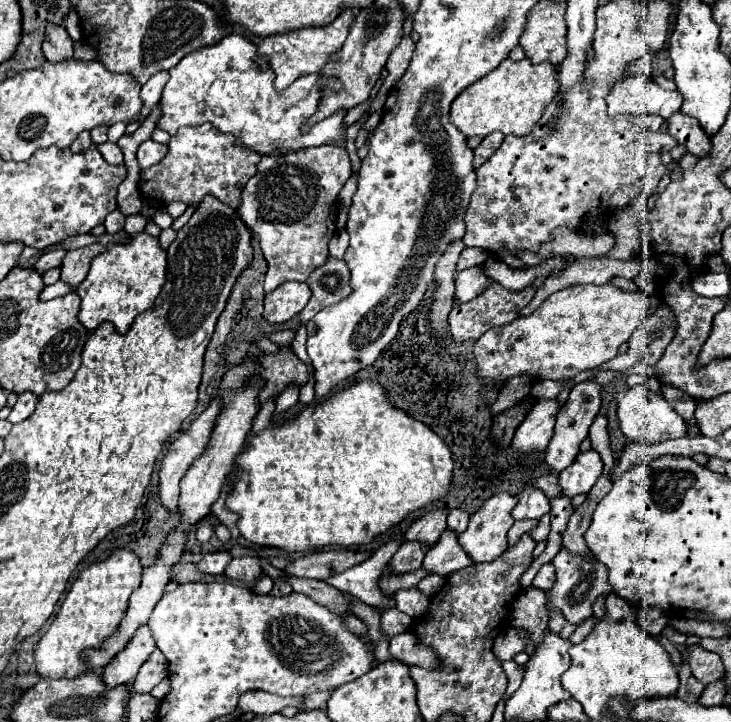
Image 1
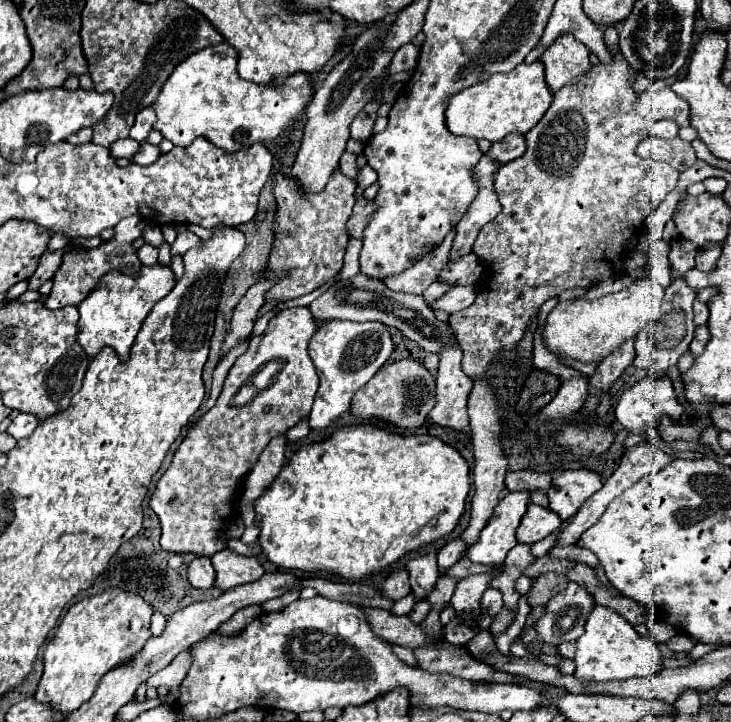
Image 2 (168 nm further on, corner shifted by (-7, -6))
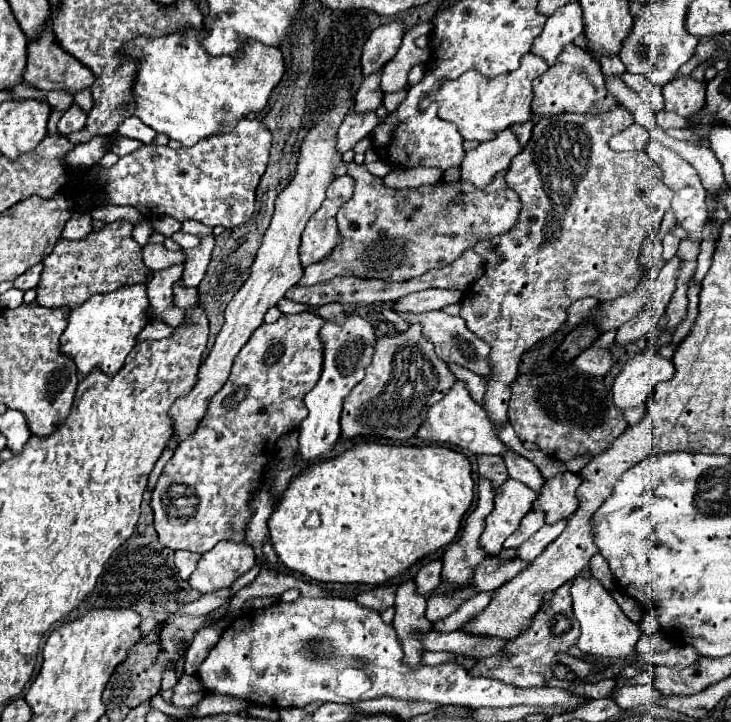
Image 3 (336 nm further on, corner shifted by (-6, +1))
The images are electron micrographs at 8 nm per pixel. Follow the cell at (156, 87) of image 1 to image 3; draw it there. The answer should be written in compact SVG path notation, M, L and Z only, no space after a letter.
M128 117L116 131L116 135L120 137L130 137L130 139L138 139L142 143L152 143L154 139L154 131L150 131L150 127L146 127L138 117Z

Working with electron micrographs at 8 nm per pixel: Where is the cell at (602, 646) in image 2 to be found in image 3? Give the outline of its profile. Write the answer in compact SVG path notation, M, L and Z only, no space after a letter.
M580 575L574 577L572 601L574 601L574 615L580 621L580 629L582 629L578 637L578 649L586 657L616 659L616 661L628 663L638 653L636 643L642 637L640 627L622 613L614 597L602 587L598 579L582 579Z

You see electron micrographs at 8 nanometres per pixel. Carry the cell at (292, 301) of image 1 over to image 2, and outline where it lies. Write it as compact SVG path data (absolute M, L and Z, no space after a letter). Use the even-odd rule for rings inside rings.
M307 306L301 308L285 308L281 310L267 326L267 330L261 336L253 336L251 344L247 346L245 354L235 360L233 368L229 370L225 378L225 386L221 396L217 398L215 406L201 416L199 422L189 430L181 446L177 448L171 466L157 482L157 490L149 500L151 510L157 514L161 522L161 548L175 554L195 554L195 556L213 556L215 552L227 548L227 528L239 518L237 504L233 504L239 498L241 484L245 476L251 472L251 466L255 466L259 454L265 450L267 442L275 438L275 434L285 434L289 428L293 428L297 422L309 416L313 398L319 388L319 376L311 362L311 356L307 352L311 334L317 330L315 318L311 318L311 312ZM273 362L273 372L269 378L269 384L265 388L259 388L247 404L235 404L235 396L243 386L253 386L255 376Z

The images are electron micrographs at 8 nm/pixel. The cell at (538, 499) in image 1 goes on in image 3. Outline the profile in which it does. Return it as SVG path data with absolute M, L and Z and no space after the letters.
M528 511L522 521L520 521L520 527L506 539L504 547L520 547L524 541L528 541L536 531L540 531L544 527L544 513L542 511Z

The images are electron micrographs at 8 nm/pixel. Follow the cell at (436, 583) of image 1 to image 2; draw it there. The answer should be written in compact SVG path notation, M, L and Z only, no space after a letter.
M409 594L409 596L405 596L405 598L401 598L401 600L397 600L395 604L393 604L393 608L389 610L389 612L393 612L393 614L397 614L397 616L403 616L403 614L409 614L411 610L413 610L413 604L415 600L413 600L413 596Z

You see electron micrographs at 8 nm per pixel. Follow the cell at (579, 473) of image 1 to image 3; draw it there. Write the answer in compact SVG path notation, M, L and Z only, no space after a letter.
M558 473L552 479L546 479L538 499L532 509L546 513L546 523L556 523L564 517L570 517L578 509L576 489L580 487L582 477L578 473Z

